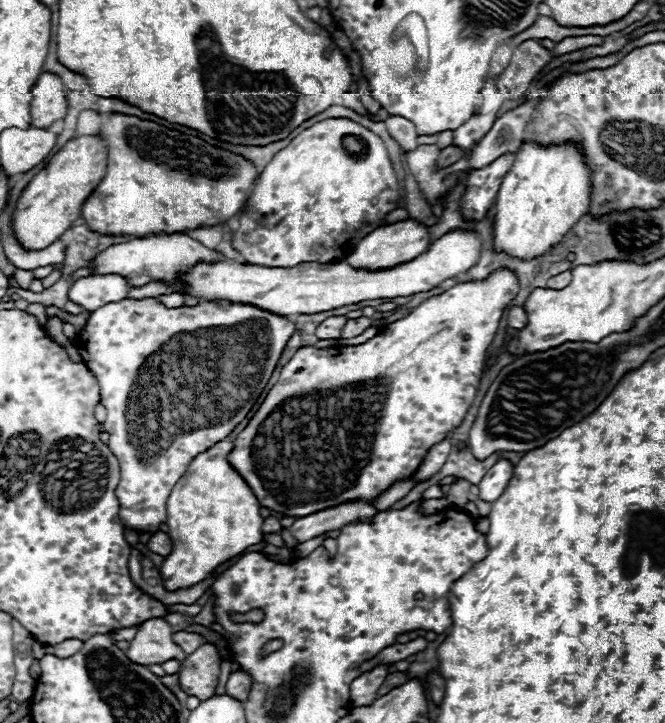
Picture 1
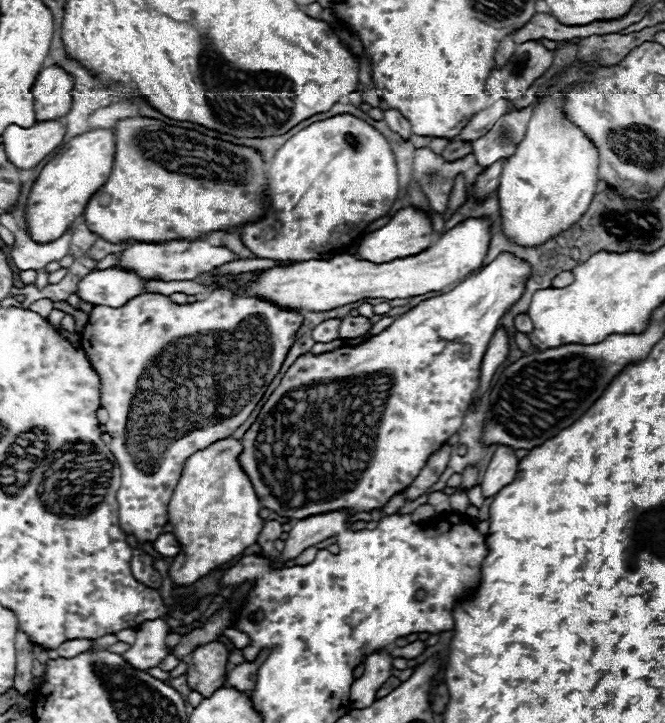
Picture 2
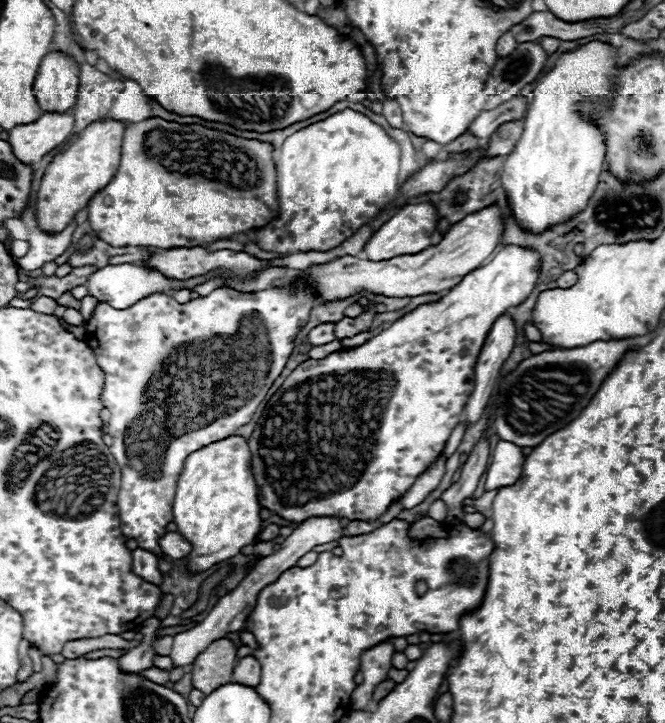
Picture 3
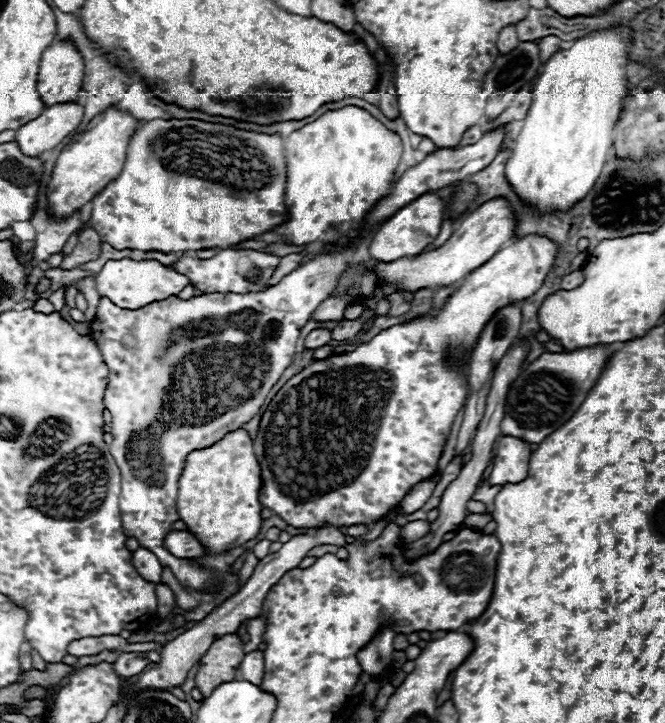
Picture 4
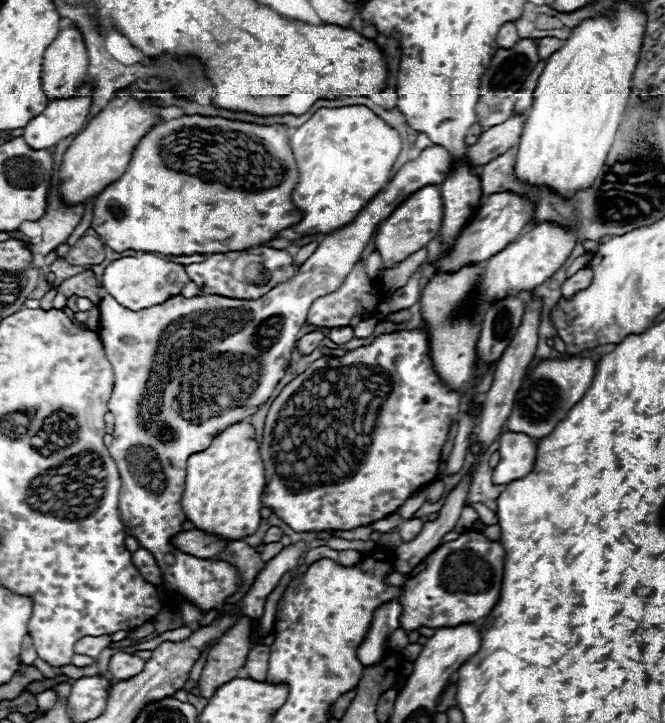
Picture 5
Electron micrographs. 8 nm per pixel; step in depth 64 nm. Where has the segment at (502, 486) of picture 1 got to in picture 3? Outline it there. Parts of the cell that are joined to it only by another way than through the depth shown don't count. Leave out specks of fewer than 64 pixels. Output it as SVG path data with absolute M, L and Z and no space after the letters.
M500 440L492 452L488 470L486 470L486 492L498 490L502 486L514 484L522 474L524 454L520 446Z

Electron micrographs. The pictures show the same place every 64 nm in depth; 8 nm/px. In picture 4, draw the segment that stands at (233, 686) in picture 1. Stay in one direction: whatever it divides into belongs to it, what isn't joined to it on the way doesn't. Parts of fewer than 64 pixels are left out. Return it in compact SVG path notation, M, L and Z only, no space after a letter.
M254 650L254 652L244 656L244 660L238 666L238 676L240 676L240 680L252 682L256 686L262 684L262 678L264 678L264 656L262 656L262 650Z

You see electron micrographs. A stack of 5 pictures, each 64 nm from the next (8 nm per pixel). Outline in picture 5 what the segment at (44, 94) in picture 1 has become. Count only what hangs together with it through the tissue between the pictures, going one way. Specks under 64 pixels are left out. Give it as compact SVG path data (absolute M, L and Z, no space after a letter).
M74 26L64 28L46 48L42 62L40 86L52 102L54 98L72 98L84 84L88 70L88 54L80 32Z

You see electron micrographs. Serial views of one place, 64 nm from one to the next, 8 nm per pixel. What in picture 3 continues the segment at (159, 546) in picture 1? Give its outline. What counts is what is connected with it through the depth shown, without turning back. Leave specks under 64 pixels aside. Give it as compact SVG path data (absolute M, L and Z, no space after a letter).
M168 532L168 534L164 534L158 544L160 544L162 552L164 552L166 556L174 558L174 560L188 556L188 552L190 552L190 548L192 548L178 532Z

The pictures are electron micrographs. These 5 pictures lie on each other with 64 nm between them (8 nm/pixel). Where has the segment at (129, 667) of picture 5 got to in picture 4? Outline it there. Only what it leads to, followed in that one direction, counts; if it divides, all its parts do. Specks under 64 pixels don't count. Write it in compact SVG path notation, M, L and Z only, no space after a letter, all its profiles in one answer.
M128 652L128 654L120 654L120 658L112 666L118 676L130 678L130 676L140 674L148 664L150 664L150 660L146 658L144 652Z

